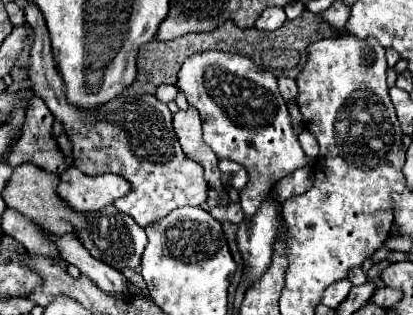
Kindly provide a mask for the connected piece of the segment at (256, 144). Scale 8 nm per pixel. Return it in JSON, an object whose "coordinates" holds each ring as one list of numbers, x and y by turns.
{"coordinates":[[201,51,201,53,189,55,179,71,177,85,187,95,189,105,195,107,203,119,205,143,215,151,219,159,231,159,247,169,249,183,239,193,245,217,255,215,257,207,267,197,273,183,293,173,295,169,313,165,313,161,305,155,305,151,301,149,297,141,297,133,293,131,293,123,291,123,291,113,287,109,285,99,279,95,279,89,277,89,277,79,271,75,271,71,257,67,251,59,245,59,243,55,229,55,223,51]]}

